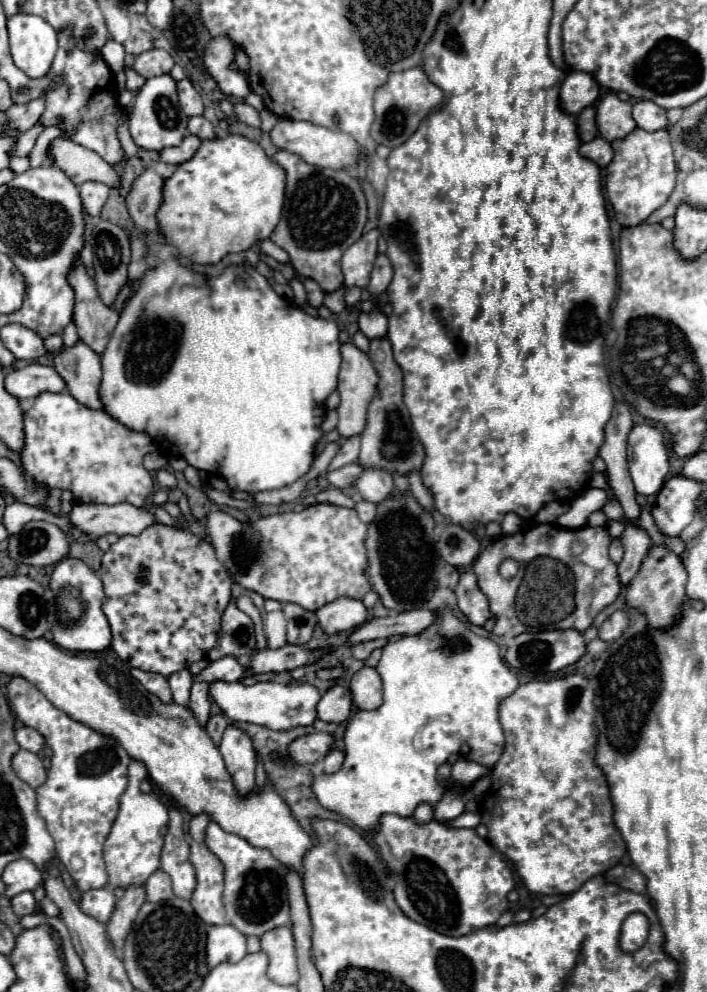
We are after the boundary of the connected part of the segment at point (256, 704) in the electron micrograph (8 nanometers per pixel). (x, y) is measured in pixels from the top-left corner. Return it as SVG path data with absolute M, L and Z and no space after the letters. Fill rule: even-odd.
M213 682L209 686L211 698L221 706L229 720L251 722L267 726L271 730L291 730L297 726L311 726L317 718L317 702L321 694L315 686L303 684L277 684L277 682L257 682L253 686L243 686L241 682Z

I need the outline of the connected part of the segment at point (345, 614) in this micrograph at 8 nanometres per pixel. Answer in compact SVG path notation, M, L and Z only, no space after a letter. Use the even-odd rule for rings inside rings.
M339 596L315 612L317 622L325 634L339 634L355 630L367 620L367 608L361 600Z

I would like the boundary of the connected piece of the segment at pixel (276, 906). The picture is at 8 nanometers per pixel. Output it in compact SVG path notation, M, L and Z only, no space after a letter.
M217 822L207 826L205 838L209 850L221 860L225 868L225 910L227 920L245 936L261 936L273 928L289 924L289 900L283 884L283 864L263 848L251 846L237 834L221 830Z

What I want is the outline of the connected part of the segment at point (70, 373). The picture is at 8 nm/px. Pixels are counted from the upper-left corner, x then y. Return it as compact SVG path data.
M77 342L71 348L63 348L55 356L55 370L67 382L69 394L75 396L83 406L93 410L103 410L103 402L99 396L101 384L101 360L87 344Z

